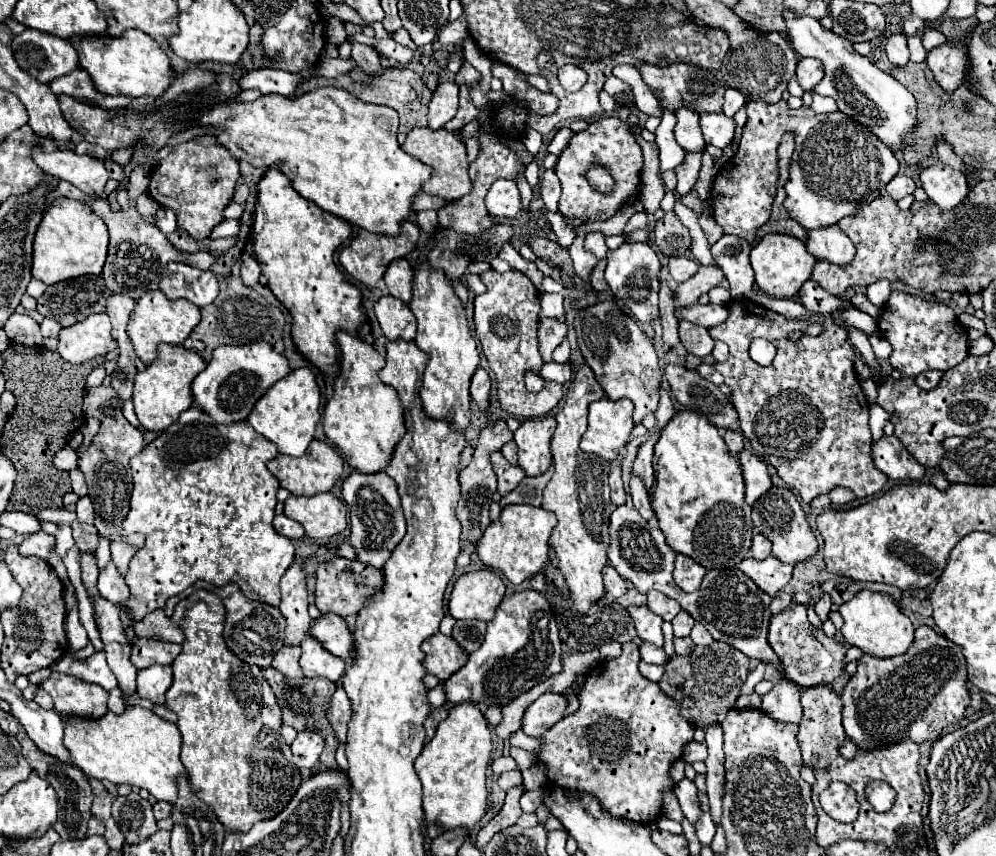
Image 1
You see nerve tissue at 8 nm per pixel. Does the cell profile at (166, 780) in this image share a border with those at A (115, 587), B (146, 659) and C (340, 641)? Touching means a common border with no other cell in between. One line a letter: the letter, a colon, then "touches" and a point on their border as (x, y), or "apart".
A: apart
B: apart
C: apart

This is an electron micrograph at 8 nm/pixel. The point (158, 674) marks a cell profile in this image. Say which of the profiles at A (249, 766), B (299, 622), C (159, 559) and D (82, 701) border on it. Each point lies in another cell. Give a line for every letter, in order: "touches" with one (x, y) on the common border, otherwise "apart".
A: touches (170, 684)
B: apart
C: apart
D: apart

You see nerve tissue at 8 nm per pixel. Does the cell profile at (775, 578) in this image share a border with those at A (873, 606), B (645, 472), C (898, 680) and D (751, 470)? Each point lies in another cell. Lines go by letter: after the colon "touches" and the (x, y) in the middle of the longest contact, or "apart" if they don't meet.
A: apart
B: apart
C: apart
D: apart

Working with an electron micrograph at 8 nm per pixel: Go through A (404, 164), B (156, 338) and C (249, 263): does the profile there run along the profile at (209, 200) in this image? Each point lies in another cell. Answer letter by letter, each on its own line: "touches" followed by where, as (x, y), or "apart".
A: touches (224, 147)
B: apart
C: apart

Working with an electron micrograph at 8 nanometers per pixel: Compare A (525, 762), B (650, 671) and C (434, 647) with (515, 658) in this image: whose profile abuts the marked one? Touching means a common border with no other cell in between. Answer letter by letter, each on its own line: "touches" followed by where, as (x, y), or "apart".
A: apart
B: apart
C: touches (457, 670)

